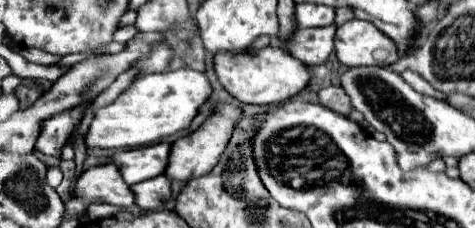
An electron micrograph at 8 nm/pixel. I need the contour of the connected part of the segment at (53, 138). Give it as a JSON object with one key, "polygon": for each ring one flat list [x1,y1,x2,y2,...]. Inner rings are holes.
{"polygon":[[74,108,46,120,36,140,36,150,48,156,60,156,66,138,72,134,72,128,80,122,80,118,82,118,82,110]]}

